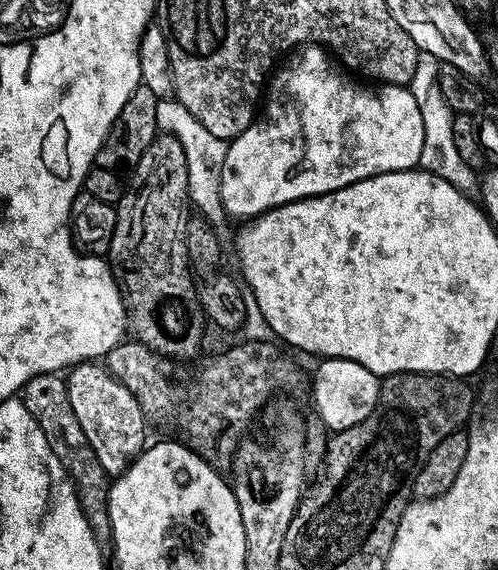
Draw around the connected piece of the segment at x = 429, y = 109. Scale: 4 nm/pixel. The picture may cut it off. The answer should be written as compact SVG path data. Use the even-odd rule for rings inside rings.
M419 52L416 63L416 75L408 86L410 93L416 99L416 107L420 107L420 116L424 118L424 147L420 151L418 165L428 173L440 175L452 187L461 193L473 194L479 188L479 174L468 164L460 159L460 151L456 151L456 143L452 140L452 123L456 114L450 110L444 95L438 86L438 71L440 63L430 53Z

